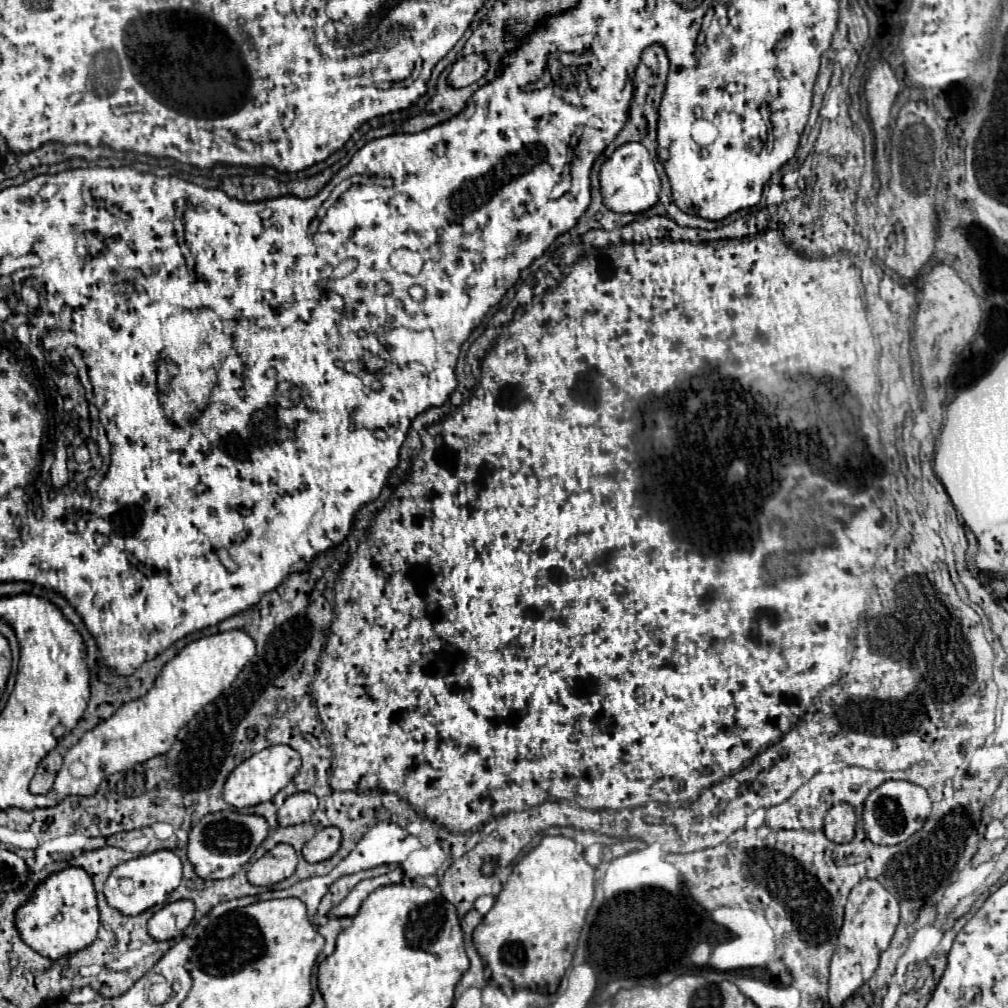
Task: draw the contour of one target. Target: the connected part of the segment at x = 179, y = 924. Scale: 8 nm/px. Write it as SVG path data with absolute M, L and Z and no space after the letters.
M191 901L167 903L149 919L149 935L155 941L169 941L179 937L191 923L195 907Z

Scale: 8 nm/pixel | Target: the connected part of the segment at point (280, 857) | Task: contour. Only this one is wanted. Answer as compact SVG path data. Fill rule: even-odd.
M279 843L249 867L247 877L251 885L275 885L291 877L295 867L297 867L295 849L285 843Z

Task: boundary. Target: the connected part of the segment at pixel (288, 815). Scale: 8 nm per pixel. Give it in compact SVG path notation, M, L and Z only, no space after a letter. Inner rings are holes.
M295 793L285 799L283 807L277 811L277 821L281 827L307 823L317 809L317 797L313 793Z

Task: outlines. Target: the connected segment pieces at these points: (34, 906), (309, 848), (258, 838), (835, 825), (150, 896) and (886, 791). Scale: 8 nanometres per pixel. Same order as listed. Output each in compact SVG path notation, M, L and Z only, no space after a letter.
M79 867L49 875L49 879L35 889L31 901L17 911L17 927L21 939L47 959L61 959L89 947L97 939L99 927L99 909L91 877Z
M325 827L317 831L317 835L305 843L303 847L303 857L309 863L319 863L337 853L341 845L341 831L337 827Z
M235 811L227 813L211 813L205 815L189 833L189 847L187 859L191 861L195 873L205 879L227 879L237 873L255 853L255 849L267 837L267 821L259 815L241 815Z
M839 803L825 817L825 835L835 843L849 843L855 835L855 811L849 803Z
M155 851L151 855L143 855L131 861L117 865L109 879L105 881L105 899L111 907L121 911L123 915L139 915L155 905L165 903L169 893L173 893L181 883L181 861L171 851Z
M885 781L865 799L863 825L867 837L877 845L897 845L907 841L913 833L917 833L927 815L931 813L931 799L927 791L909 781Z

